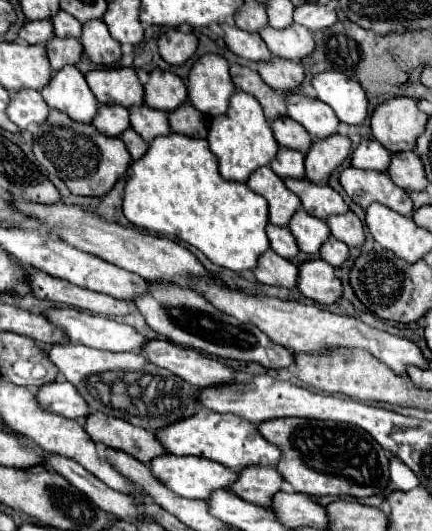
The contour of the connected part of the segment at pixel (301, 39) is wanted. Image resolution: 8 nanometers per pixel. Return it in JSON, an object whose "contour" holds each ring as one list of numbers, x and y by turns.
{"contour":[[293,23,285,29,263,27,259,35,275,57,283,57,291,61,301,61,311,53,311,47,313,47,311,33,299,23]]}

